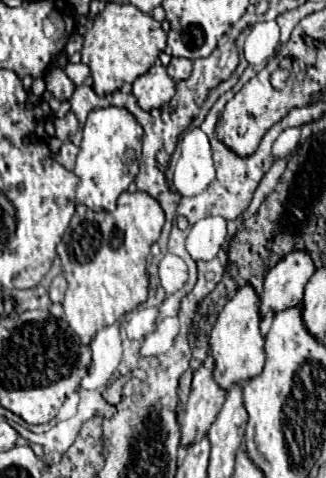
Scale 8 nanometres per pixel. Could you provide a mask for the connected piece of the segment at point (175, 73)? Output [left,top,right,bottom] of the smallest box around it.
[167,57,191,79]

